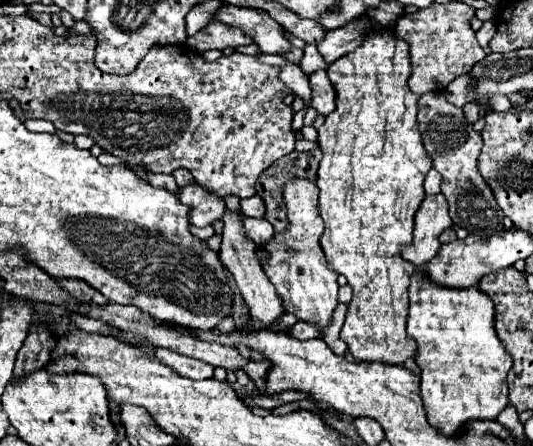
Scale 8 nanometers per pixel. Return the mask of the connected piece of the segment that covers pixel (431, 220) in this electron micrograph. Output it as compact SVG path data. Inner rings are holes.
M442 193L426 195L418 213L416 213L416 227L414 227L414 245L402 249L408 261L416 265L428 263L430 257L440 249L440 233L452 225L448 217L448 205Z

